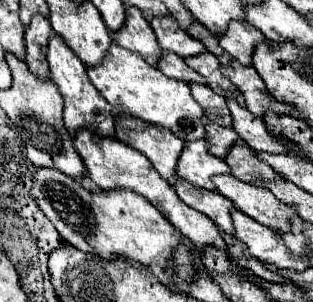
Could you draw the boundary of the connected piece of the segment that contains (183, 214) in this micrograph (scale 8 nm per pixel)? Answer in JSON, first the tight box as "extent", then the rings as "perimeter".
{"extent":[73,130,227,250],"perimeter":[[[79,130],[79,134],[75,134],[73,138],[73,144],[79,152],[79,156],[83,158],[85,166],[87,166],[87,172],[89,172],[89,178],[101,188],[101,190],[115,190],[115,188],[123,188],[123,190],[131,190],[131,192],[137,192],[141,194],[143,198],[147,198],[181,234],[185,234],[195,250],[203,250],[207,246],[215,246],[215,248],[221,248],[221,250],[227,250],[227,244],[225,240],[221,238],[221,232],[217,230],[217,224],[209,218],[205,218],[205,214],[185,206],[185,202],[181,202],[181,198],[177,196],[175,188],[169,186],[169,182],[161,180],[157,170],[153,170],[153,166],[149,166],[149,160],[125,146],[123,142],[117,142],[115,138],[97,138],[95,134],[89,134],[89,130]]]}

